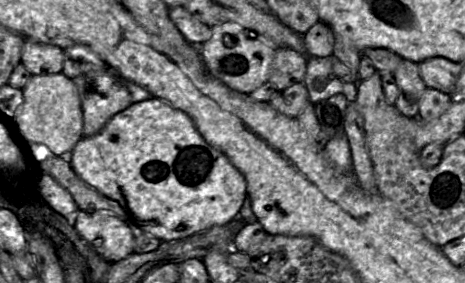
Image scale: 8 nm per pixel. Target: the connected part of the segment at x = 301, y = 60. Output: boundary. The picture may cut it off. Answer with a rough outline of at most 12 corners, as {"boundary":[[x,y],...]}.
{"boundary":[[277,47],[267,82],[281,91],[304,80],[307,56]]}

